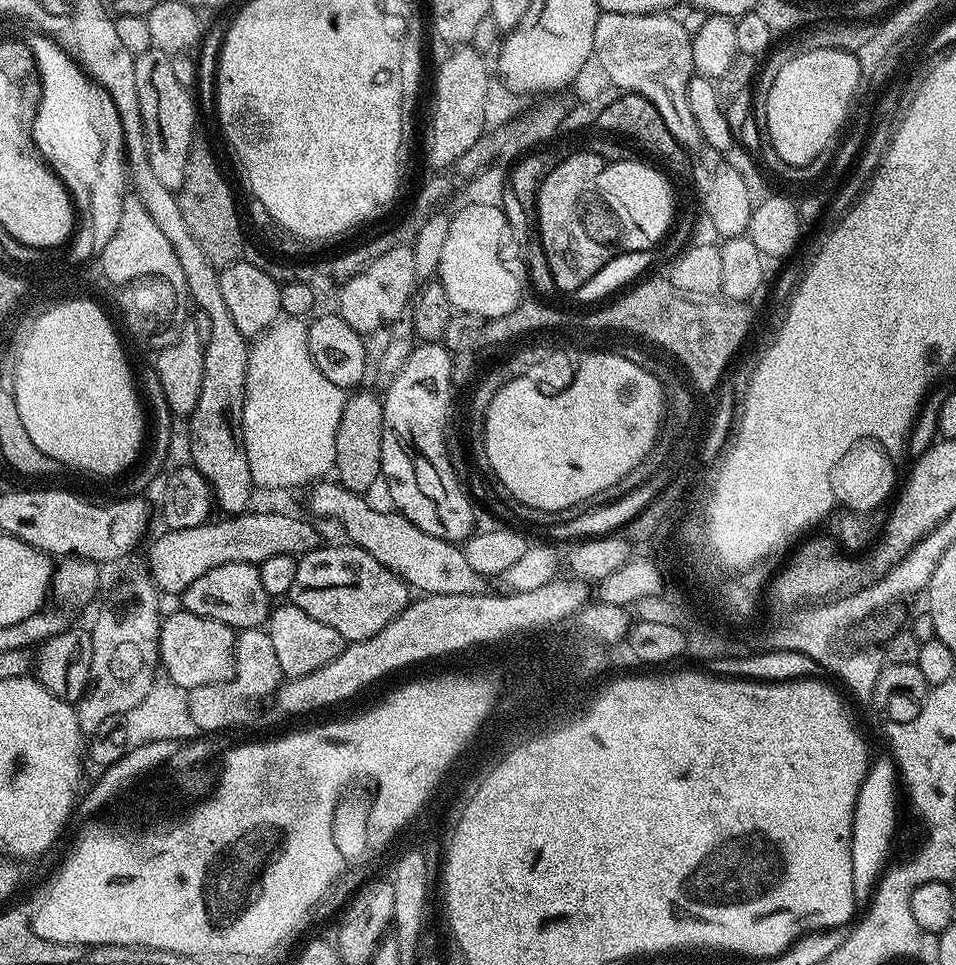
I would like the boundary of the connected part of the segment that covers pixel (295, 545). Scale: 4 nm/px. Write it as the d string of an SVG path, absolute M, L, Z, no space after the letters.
M245 510L239 514L230 514L224 520L213 519L202 526L190 530L161 531L161 536L148 550L147 575L151 576L161 593L176 592L182 594L190 582L202 578L206 570L214 566L226 566L230 562L259 565L274 554L286 554L297 558L321 547L322 540L311 524L311 519L291 516L288 512L252 512Z

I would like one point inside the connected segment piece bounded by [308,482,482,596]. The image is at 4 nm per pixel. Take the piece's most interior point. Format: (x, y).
(432, 565)

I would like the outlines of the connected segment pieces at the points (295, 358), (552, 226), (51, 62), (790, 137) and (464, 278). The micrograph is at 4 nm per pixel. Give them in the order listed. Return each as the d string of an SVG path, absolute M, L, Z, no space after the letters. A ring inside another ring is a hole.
M281 318L261 336L255 337L248 353L246 394L242 406L242 438L246 446L246 462L250 462L250 478L260 488L300 488L311 485L336 467L334 442L338 422L346 399L345 389L322 378L322 370L314 366L308 349L308 324L300 318Z
M589 150L572 152L565 160L564 157L557 159L554 170L546 174L536 196L534 213L536 212L536 220L540 223L538 242L544 247L550 274L554 274L554 282L561 293L577 292L610 259L607 246L599 244L580 221L580 199L584 192L593 191L596 176L602 174L605 163L602 157Z
M44 34L32 35L36 36L27 37L26 43L36 59L42 85L38 114L35 120L32 121L32 137L36 143L36 149L40 151L48 167L59 176L63 184L78 180L80 174L86 174L86 180L92 181L92 168L96 168L96 156L100 156L100 140L96 140L96 128L92 128L92 124L100 124L100 104L96 104L96 100L92 100L92 81L88 79L79 63L69 53L68 57L52 41L55 39ZM82 160L94 160L94 166L82 168Z
M810 50L806 54L798 54L786 62L782 70L778 70L778 78L774 78L774 86L770 86L766 98L766 140L772 144L783 165L808 166L820 152L829 147L827 144L835 138L836 131L841 131L838 117L843 115L852 95L853 82L854 62L846 50Z
M499 203L468 204L448 222L446 243L442 245L442 262L438 282L446 290L453 309L483 318L485 321L510 314L522 301L520 284L504 272L500 257L500 243L504 240L504 227L510 221Z

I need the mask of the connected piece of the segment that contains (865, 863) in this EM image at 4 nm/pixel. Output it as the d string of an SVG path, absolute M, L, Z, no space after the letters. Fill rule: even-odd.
M888 754L878 759L875 757L859 788L852 823L851 874L853 875L854 896L858 904L867 903L871 899L871 895L875 892L875 883L887 865L886 860L896 832L898 798L900 799L900 784L896 761Z

